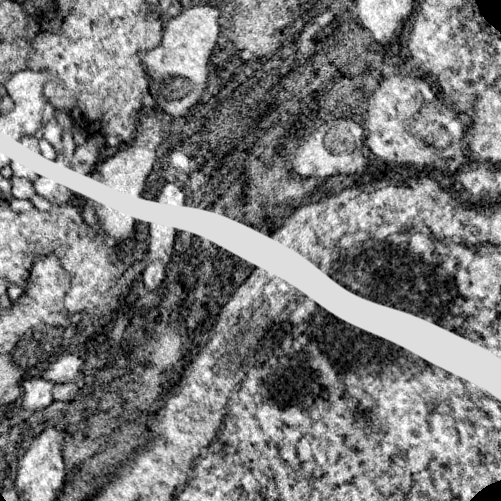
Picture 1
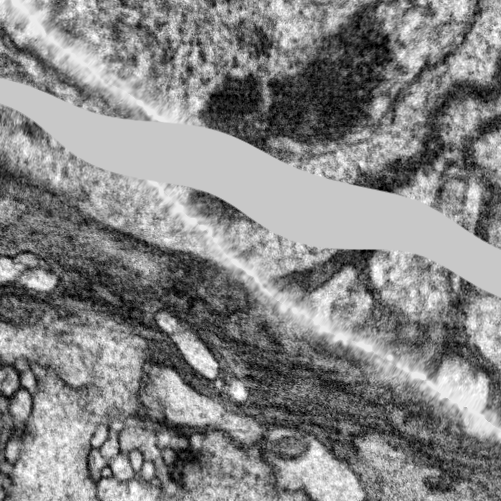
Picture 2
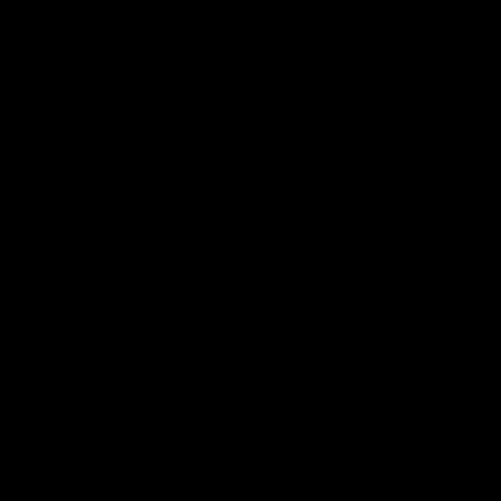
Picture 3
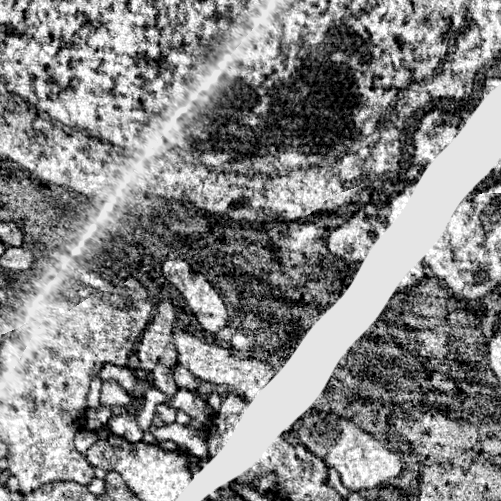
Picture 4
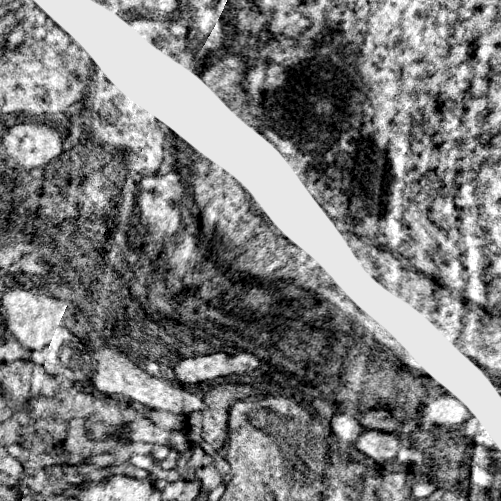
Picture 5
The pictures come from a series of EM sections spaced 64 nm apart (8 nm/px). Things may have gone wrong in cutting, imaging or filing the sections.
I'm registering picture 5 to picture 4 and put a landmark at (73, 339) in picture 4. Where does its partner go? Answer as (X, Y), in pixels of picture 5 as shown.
(257, 477)

